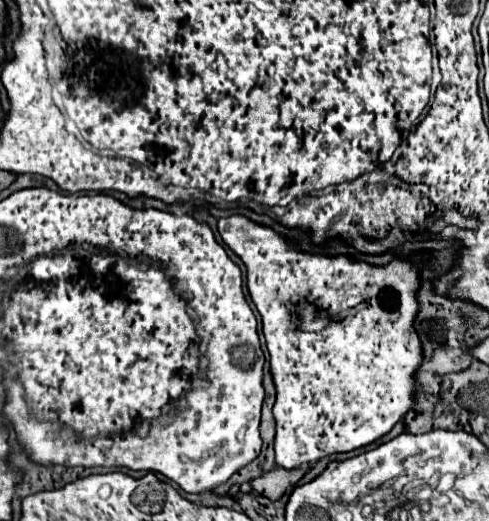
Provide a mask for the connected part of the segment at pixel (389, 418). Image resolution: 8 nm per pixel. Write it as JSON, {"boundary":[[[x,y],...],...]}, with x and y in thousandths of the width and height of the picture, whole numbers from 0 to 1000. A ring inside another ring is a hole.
{"boundary":[[[472,413],[472,417],[460,417],[460,420],[448,420],[448,451],[452,451],[456,466],[476,486],[485,486],[493,493],[493,501],[501,505],[501,512],[505,512],[505,555],[509,555],[509,566],[513,566],[513,574],[517,574],[517,582],[521,582],[521,589],[534,605],[534,616],[538,616],[538,639],[542,639],[542,651],[546,651],[550,681],[554,681],[550,712],[554,712],[562,750],[566,750],[566,766],[562,766],[562,777],[558,777],[558,797],[562,797],[562,808],[566,808],[566,835],[562,835],[562,885],[566,885],[566,893],[579,896],[579,900],[603,900],[603,896],[616,896],[616,893],[644,889],[644,885],[673,877],[681,869],[710,869],[710,866],[746,858],[746,854],[771,846],[775,839],[783,839],[787,831],[796,831],[800,820],[824,800],[824,793],[832,793],[832,785],[840,785],[840,777],[849,774],[845,770],[845,739],[849,739],[845,724],[849,724],[853,704],[865,693],[865,670],[857,662],[857,647],[853,647],[849,628],[845,628],[845,612],[849,612],[849,601],[853,601],[853,551],[857,551],[857,524],[853,524],[849,505],[808,497],[791,512],[763,512],[763,509],[751,509],[751,505],[738,505],[738,501],[718,501],[714,493],[661,493],[661,489],[620,486],[620,482],[607,482],[599,470],[591,470],[558,440],[526,432],[497,413]],[[611,578],[640,578],[656,597],[665,597],[669,605],[689,605],[693,612],[673,620],[652,639],[620,639],[620,635],[611,635],[607,612],[599,605],[603,582],[611,582]]]}

